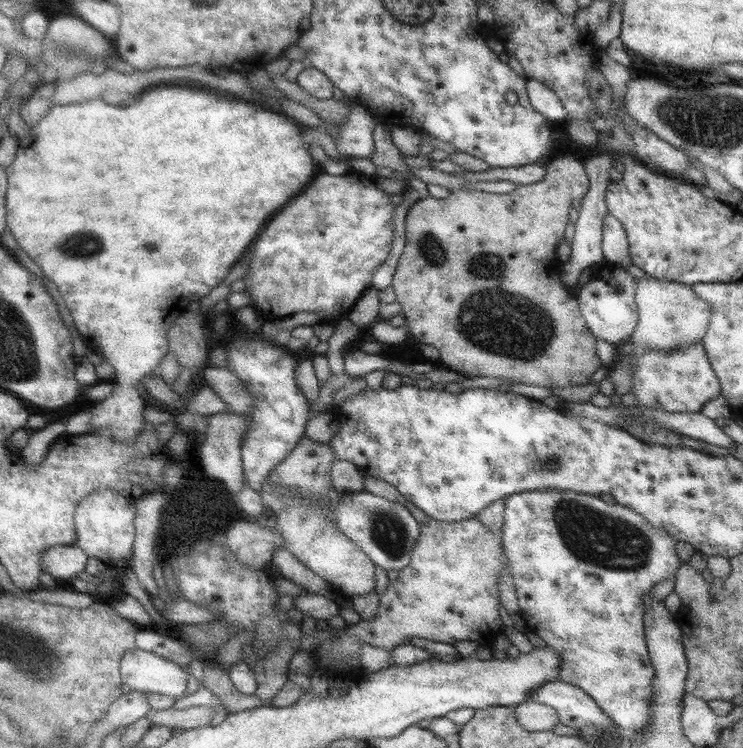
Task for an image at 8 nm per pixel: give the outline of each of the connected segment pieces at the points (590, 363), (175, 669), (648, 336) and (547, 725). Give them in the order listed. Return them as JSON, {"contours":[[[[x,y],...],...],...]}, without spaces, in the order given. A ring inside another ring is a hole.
{"contours":[[[[564,154],[560,158],[554,158],[545,164],[545,175],[541,181],[529,185],[516,185],[508,194],[496,194],[471,189],[457,189],[450,191],[447,198],[434,198],[429,195],[415,202],[408,209],[406,218],[406,246],[399,258],[396,272],[391,284],[395,290],[397,301],[402,305],[406,326],[409,334],[418,342],[430,344],[440,353],[439,360],[446,364],[448,370],[454,370],[458,374],[470,376],[494,376],[494,378],[512,378],[514,383],[533,384],[546,388],[566,388],[588,384],[592,375],[603,364],[597,355],[597,338],[588,330],[586,321],[581,313],[579,302],[573,290],[561,280],[564,261],[557,255],[558,243],[565,237],[568,227],[570,207],[574,200],[582,200],[589,189],[589,178],[585,173],[585,166],[580,160],[581,156]],[[464,298],[466,298],[466,314],[474,314],[472,318],[464,318]]],[[[133,649],[122,657],[121,677],[132,691],[160,693],[180,698],[188,686],[188,674],[181,665],[142,649]]],[[[645,276],[637,279],[635,299],[639,319],[631,342],[644,350],[674,350],[679,346],[698,344],[708,332],[713,315],[711,304],[701,299],[691,285]]],[[[532,700],[516,706],[515,710],[521,727],[532,732],[552,731],[561,724],[561,717],[554,708]]]]}

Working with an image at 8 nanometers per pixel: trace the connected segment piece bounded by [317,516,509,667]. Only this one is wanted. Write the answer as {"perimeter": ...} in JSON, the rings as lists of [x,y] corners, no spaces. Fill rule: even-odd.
{"perimeter":[[[476,517],[463,521],[441,521],[433,519],[421,524],[419,537],[411,552],[410,564],[399,571],[398,580],[388,585],[387,590],[379,598],[378,614],[372,620],[361,620],[358,624],[349,625],[340,630],[338,638],[332,640],[330,648],[322,649],[317,664],[329,666],[333,658],[351,660],[359,656],[362,645],[372,645],[392,650],[396,646],[406,644],[410,638],[426,638],[434,642],[454,645],[454,642],[467,640],[486,644],[486,640],[494,640],[504,635],[504,624],[498,612],[500,606],[500,590],[498,577],[500,570],[508,567],[504,552],[503,540],[493,533]]]}

